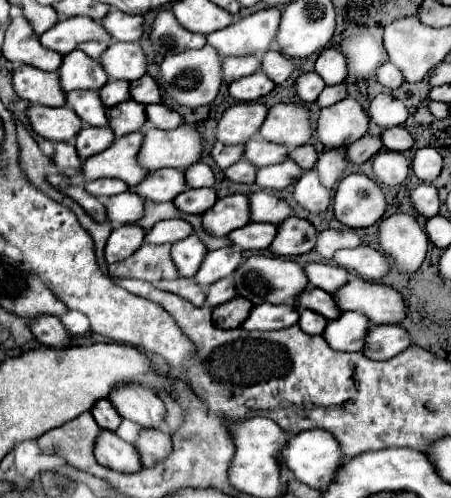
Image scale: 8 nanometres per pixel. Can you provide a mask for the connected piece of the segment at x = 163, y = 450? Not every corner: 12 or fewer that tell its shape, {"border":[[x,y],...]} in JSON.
{"border":[[142,429],[136,449],[144,467],[172,453],[172,439],[158,429]]}

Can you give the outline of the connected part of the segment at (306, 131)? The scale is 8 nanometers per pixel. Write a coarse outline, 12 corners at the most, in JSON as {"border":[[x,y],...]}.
{"border":[[276,103],[260,137],[288,147],[312,139],[300,103]]}

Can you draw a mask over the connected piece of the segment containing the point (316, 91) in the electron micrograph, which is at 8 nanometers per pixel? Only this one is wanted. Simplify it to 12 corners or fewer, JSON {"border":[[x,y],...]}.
{"border":[[316,71],[300,75],[296,91],[306,103],[316,101],[324,79]]}

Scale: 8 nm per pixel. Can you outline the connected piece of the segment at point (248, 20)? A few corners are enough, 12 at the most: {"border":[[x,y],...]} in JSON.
{"border":[[280,9],[256,11],[208,35],[222,57],[264,53]]}

